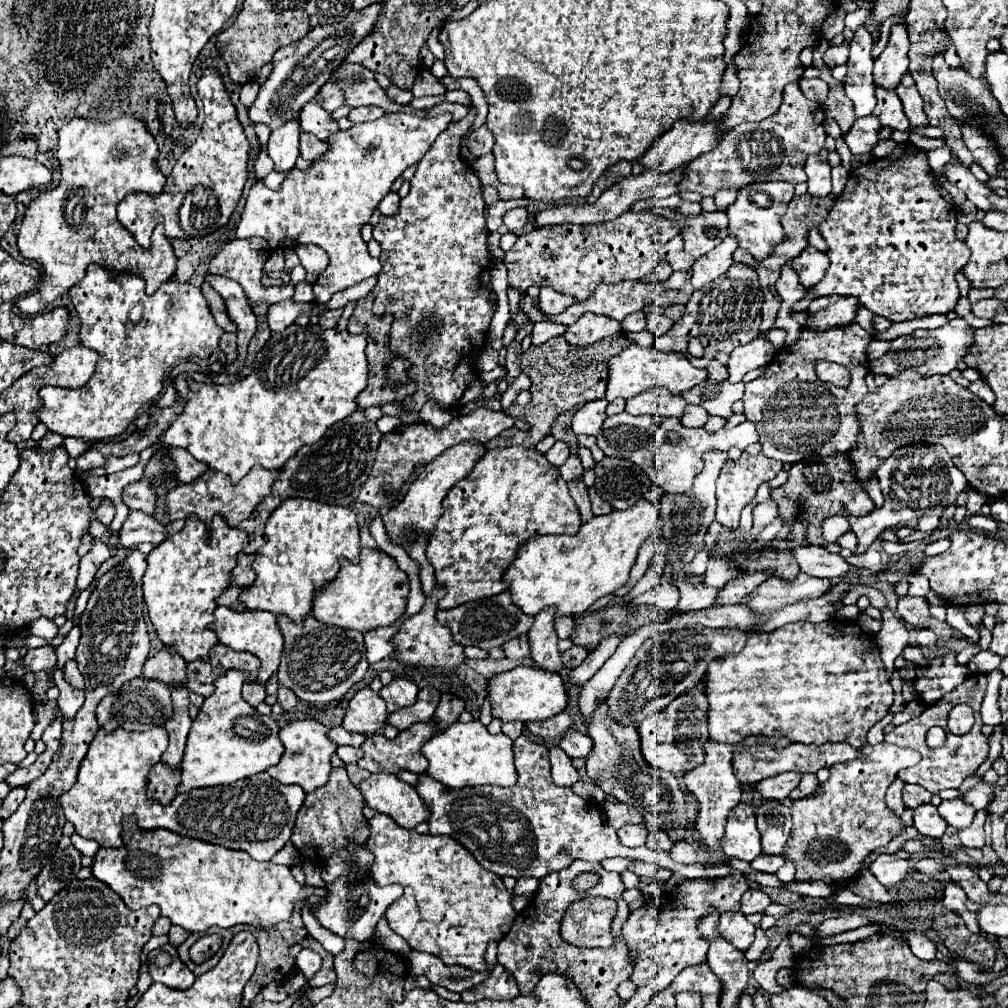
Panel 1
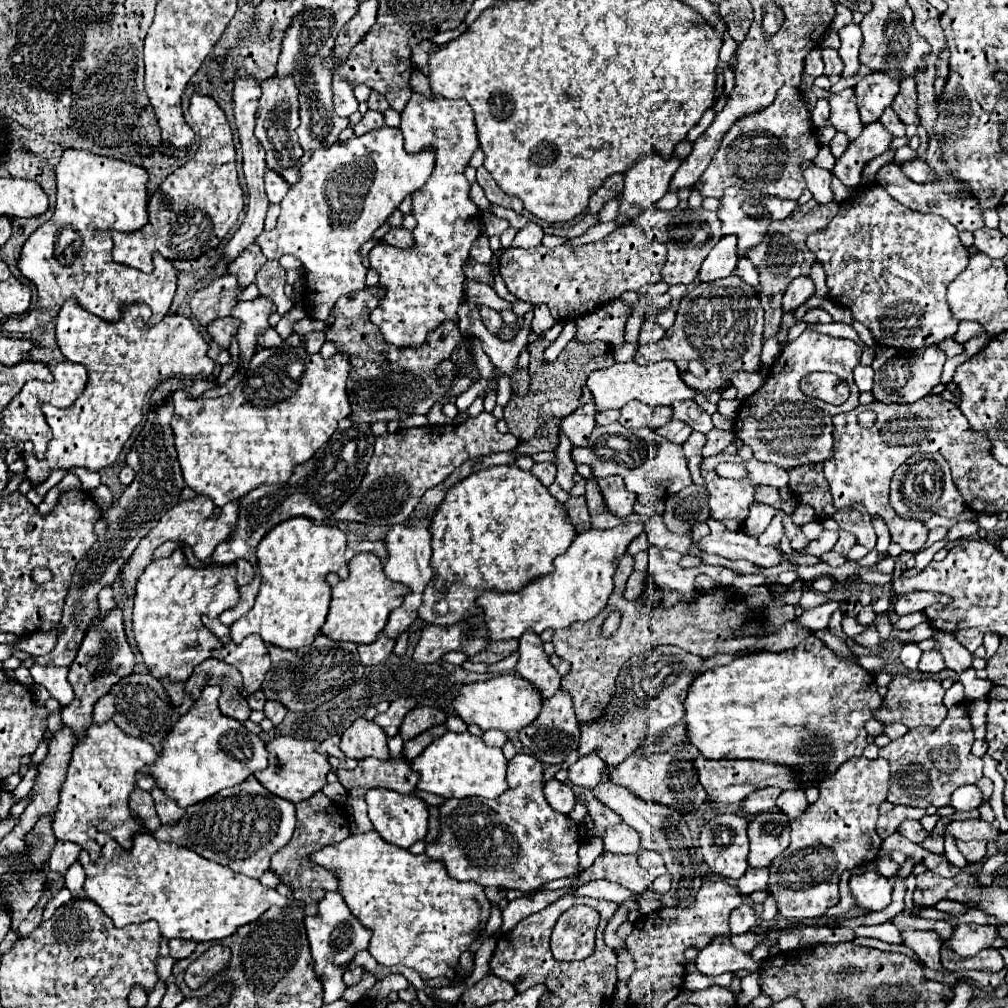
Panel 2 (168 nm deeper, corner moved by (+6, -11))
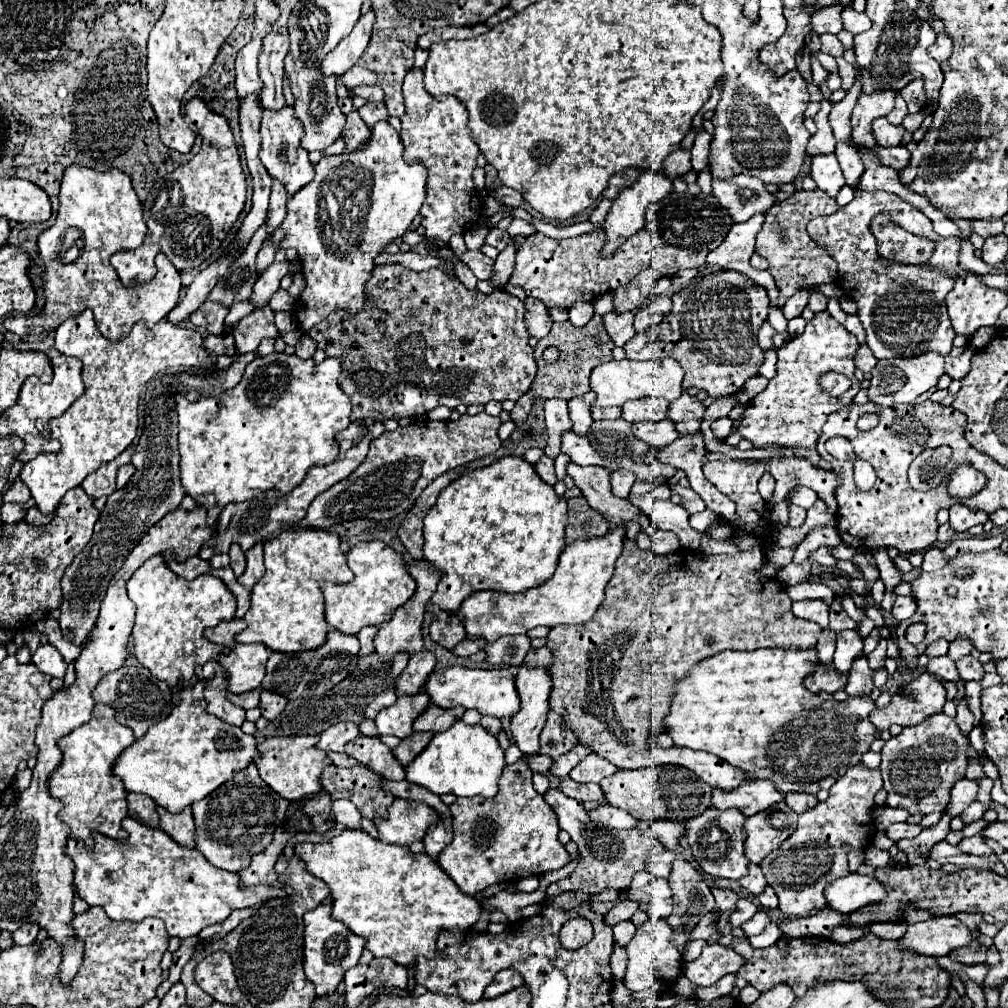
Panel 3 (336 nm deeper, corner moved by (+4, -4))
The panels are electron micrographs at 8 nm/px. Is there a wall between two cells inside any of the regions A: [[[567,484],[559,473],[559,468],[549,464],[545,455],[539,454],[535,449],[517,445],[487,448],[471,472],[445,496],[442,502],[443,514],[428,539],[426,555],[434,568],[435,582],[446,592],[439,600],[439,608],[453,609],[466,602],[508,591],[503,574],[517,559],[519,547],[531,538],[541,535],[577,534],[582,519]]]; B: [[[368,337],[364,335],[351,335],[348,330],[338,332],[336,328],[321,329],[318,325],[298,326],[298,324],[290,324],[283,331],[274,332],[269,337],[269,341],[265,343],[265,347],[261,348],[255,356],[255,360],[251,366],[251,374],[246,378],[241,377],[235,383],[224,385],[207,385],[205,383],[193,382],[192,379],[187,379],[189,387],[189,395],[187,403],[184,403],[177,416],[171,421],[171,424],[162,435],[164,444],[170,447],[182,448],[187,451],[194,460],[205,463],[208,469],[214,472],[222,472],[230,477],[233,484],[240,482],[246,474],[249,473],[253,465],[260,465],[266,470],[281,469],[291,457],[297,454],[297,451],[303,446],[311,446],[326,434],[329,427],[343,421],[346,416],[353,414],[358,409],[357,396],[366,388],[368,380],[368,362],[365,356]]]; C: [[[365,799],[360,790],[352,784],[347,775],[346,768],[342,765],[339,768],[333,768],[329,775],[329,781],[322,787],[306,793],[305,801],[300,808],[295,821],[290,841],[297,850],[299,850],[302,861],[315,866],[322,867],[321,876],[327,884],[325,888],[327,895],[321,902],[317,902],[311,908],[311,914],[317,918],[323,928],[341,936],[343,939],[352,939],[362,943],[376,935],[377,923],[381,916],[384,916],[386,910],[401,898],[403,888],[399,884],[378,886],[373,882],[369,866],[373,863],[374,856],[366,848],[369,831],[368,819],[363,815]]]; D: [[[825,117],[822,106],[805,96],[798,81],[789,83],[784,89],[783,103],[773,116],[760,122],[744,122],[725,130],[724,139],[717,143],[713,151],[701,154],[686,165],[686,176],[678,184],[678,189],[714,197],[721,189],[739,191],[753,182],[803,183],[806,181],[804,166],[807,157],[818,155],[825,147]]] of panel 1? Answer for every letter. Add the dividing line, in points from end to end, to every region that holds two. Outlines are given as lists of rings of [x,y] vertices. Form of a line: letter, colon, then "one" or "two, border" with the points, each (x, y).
A: one
B: one
C: two, border (365, 844), (348, 845), (336, 851), (322, 866)
D: one

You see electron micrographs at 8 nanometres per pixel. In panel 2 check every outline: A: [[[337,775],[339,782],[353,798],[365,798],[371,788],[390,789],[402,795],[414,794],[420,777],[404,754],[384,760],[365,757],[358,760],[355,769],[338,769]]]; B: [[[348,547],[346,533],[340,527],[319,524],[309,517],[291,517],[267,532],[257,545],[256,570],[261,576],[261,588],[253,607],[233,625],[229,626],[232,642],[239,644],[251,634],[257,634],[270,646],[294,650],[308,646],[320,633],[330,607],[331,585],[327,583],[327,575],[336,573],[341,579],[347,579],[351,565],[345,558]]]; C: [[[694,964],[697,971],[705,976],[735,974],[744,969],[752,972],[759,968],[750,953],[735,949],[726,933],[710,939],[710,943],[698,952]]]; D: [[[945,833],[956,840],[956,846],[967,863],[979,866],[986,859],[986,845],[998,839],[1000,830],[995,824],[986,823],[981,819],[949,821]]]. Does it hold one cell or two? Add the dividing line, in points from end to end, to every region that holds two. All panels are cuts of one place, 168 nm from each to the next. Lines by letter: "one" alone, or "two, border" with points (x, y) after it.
A: one
B: one
C: one
D: two, border (956, 840), (984, 839), (987, 842)

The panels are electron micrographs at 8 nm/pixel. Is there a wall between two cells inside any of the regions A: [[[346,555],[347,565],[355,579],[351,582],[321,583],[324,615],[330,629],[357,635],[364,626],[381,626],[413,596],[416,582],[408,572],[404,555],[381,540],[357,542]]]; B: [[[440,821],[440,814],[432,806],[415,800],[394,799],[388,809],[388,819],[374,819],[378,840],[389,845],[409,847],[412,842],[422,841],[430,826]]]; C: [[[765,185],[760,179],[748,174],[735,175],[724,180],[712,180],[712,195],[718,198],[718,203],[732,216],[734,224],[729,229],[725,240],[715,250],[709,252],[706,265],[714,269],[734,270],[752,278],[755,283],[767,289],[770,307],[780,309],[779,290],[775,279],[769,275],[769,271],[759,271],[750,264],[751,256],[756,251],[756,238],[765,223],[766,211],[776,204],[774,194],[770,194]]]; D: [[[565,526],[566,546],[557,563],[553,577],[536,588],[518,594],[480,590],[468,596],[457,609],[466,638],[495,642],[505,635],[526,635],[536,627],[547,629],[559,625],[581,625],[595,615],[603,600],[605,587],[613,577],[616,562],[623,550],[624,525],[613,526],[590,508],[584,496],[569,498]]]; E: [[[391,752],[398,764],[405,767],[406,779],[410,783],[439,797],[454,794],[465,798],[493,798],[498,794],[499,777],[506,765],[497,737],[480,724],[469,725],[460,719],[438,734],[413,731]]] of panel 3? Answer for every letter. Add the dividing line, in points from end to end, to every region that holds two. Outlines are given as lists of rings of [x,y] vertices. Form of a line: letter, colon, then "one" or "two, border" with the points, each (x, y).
A: one
B: one
C: two, border (765, 211), (759, 211), (745, 221), (734, 223)
D: two, border (611, 527), (602, 535), (577, 539), (566, 545)
E: two, border (434, 734), (421, 751), (406, 767)

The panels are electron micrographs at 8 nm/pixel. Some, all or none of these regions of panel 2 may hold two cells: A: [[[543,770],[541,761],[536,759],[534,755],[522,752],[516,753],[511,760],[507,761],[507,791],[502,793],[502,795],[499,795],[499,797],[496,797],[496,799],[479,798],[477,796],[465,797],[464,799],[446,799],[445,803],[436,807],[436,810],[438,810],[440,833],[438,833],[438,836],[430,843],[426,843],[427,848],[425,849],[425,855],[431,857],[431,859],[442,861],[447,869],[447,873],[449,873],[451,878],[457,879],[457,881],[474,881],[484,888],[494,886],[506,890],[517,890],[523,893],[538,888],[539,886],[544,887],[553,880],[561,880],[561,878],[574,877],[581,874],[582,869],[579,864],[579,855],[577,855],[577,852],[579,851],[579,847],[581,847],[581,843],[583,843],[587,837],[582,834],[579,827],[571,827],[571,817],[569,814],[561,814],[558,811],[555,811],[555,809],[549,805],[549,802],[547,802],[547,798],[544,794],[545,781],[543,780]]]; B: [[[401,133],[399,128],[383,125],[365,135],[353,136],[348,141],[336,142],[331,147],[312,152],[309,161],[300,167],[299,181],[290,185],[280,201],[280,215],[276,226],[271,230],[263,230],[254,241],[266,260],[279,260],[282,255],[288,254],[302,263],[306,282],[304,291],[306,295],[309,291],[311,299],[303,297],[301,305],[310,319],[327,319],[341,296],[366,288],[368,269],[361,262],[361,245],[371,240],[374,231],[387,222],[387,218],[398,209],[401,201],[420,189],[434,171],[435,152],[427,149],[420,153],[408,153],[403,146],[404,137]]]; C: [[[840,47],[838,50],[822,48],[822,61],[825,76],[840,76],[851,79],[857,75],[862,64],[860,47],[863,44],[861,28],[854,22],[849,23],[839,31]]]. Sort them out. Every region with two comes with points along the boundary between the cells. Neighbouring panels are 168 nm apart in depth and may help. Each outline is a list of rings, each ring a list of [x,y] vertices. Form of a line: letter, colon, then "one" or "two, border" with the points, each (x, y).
A: one
B: one
C: two, border (838, 50), (837, 52), (843, 64), (840, 76)

